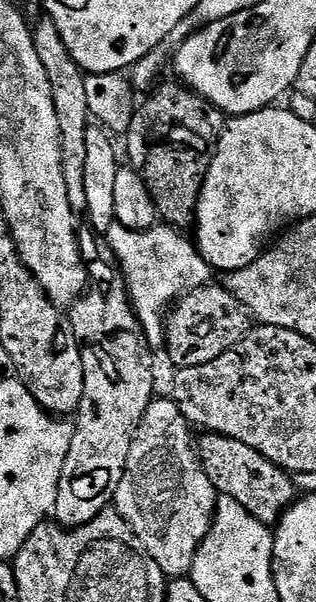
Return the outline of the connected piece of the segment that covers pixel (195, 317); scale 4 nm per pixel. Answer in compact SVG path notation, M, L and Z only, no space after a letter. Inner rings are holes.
M214 286L200 287L184 295L171 310L172 316L167 316L166 346L171 362L177 368L187 369L206 365L222 357L222 353L235 347L250 330L248 308L238 302L227 286Z

